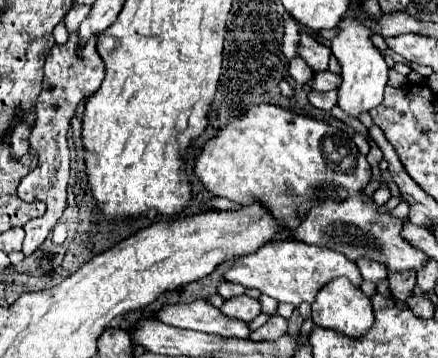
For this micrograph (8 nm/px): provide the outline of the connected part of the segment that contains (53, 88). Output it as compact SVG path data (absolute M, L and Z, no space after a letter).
M72 32L68 36L66 44L54 44L50 54L46 56L44 64L44 82L42 82L42 94L34 106L36 120L32 126L32 134L28 138L30 150L38 154L38 166L22 178L18 186L18 196L24 202L46 202L48 212L36 220L30 220L24 230L24 256L30 256L34 250L42 246L54 224L64 212L66 206L66 186L68 186L68 174L70 174L70 152L68 152L68 142L66 134L70 128L70 120L76 114L76 108L80 102L90 98L98 88L104 78L104 62L96 50L96 36L86 42L86 46L80 48L78 42L78 32Z

